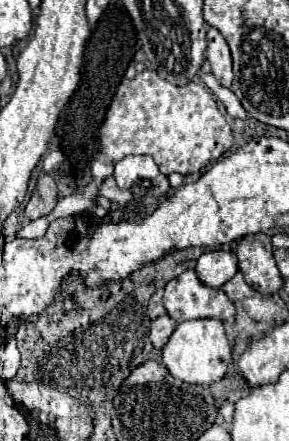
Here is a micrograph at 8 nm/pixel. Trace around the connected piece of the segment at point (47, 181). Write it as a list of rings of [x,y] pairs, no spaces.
[[[45,175],[37,179],[37,189],[25,207],[25,217],[27,219],[45,217],[53,211],[55,205],[57,205],[57,183],[51,175]]]

